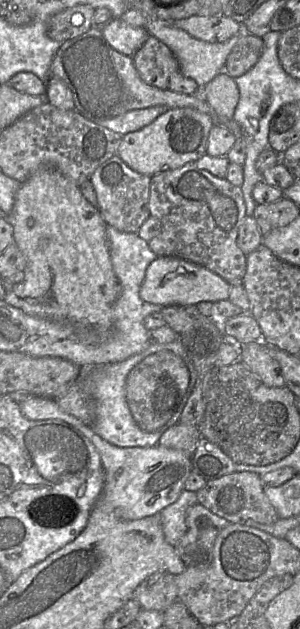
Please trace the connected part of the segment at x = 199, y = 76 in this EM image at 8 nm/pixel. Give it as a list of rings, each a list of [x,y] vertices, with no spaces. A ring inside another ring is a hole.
[[[148,19],[145,29],[150,36],[154,36],[171,49],[179,62],[179,72],[183,76],[195,80],[199,85],[200,91],[198,95],[201,95],[201,90],[224,70],[227,57],[239,38],[238,34],[223,43],[209,43],[196,39],[170,22],[160,19]]]

